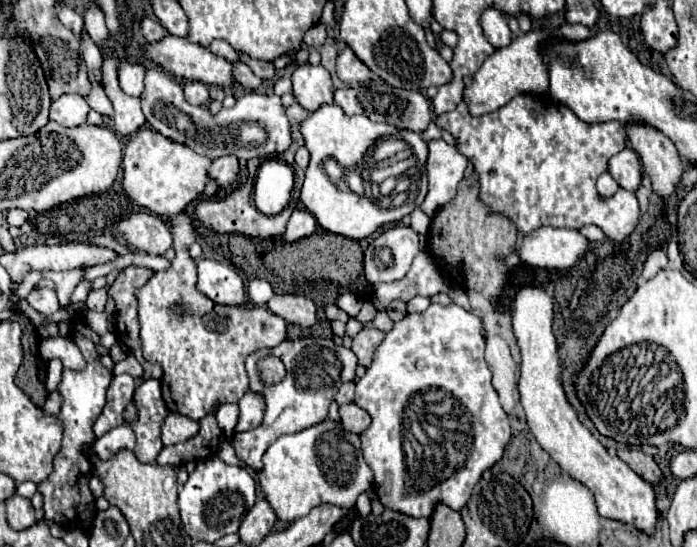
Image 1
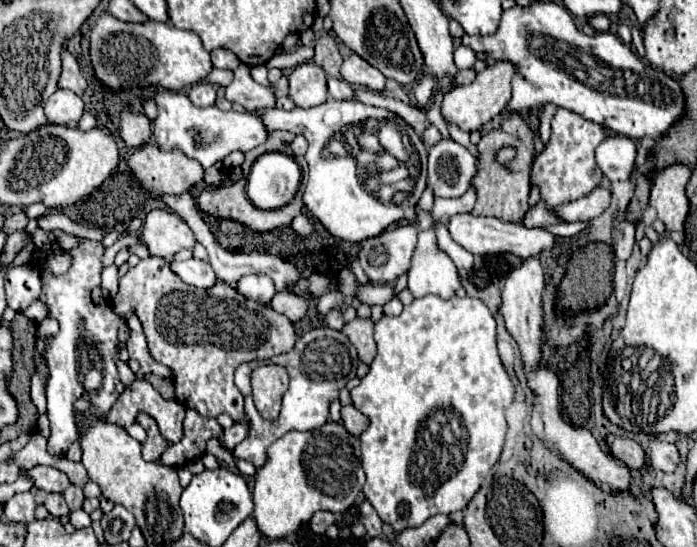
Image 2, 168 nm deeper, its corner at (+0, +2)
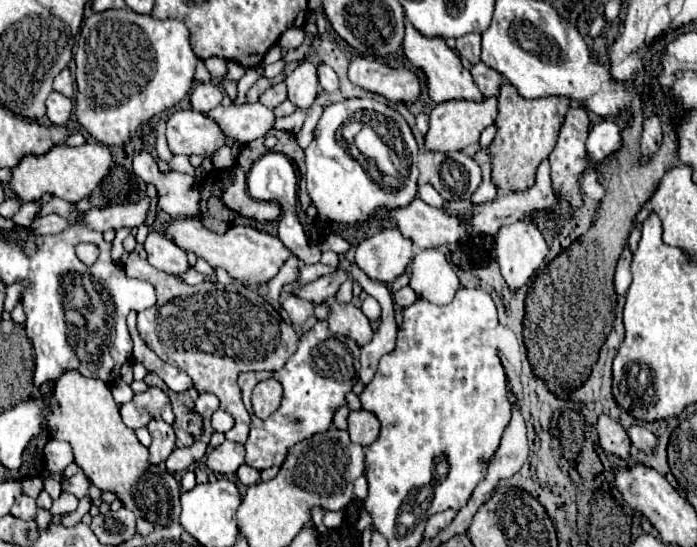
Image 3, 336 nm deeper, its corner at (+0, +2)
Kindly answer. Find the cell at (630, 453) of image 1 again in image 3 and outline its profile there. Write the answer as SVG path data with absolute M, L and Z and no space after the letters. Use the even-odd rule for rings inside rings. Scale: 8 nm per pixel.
M601 414L597 420L597 434L599 434L599 444L605 452L615 454L623 460L631 458L631 440L619 422Z

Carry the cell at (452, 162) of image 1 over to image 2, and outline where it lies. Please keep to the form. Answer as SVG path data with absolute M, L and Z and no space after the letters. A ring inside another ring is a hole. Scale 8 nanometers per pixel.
M441 140L429 148L429 186L433 188L435 196L443 198L459 198L471 188L471 180L477 174L475 158L467 148L453 140Z

